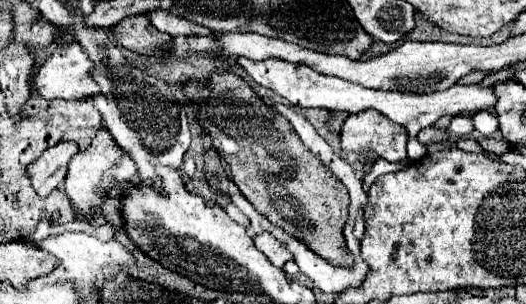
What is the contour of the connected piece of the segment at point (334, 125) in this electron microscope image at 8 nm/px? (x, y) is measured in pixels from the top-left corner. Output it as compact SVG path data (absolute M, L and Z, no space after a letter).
M330 111L330 119L328 119L328 127L334 135L340 133L340 127L344 123L344 119L348 117L348 113L336 113L336 111Z

